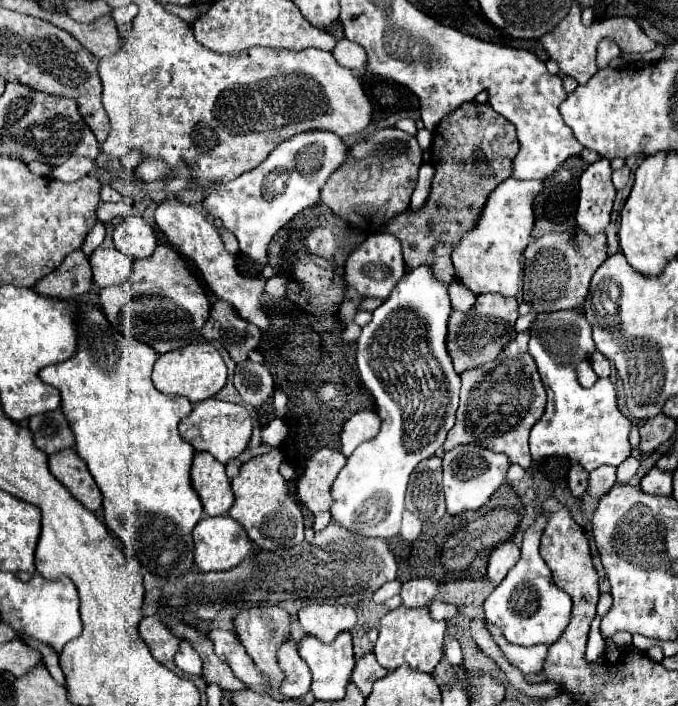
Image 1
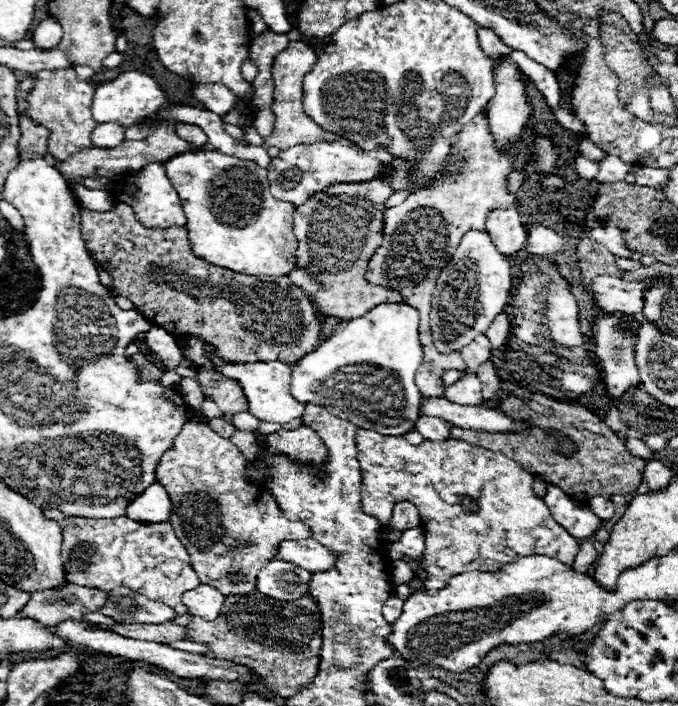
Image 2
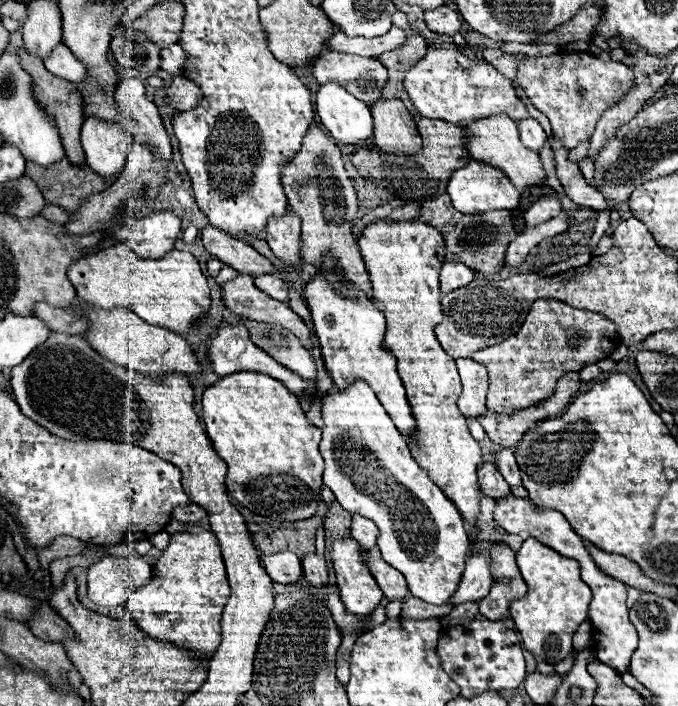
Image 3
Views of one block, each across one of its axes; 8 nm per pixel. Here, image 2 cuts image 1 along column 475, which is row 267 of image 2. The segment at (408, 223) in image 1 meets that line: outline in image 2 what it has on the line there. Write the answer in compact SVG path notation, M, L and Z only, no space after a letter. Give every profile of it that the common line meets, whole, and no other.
M118 202L114 204L112 210L108 212L92 212L92 210L82 210L82 238L88 246L88 250L94 254L94 258L98 260L98 264L110 274L110 280L112 280L112 286L114 286L114 292L118 296L124 296L128 300L134 302L136 310L140 310L154 326L160 326L164 330L168 330L170 334L174 334L176 338L178 336L202 336L206 342L214 344L218 348L218 356L222 356L224 360L228 362L268 362L268 360L280 360L280 362L288 362L288 364L294 364L296 360L300 360L300 356L306 356L308 352L312 352L312 348L316 348L320 344L320 322L312 310L312 304L308 302L308 298L304 296L304 292L300 288L296 288L288 276L268 276L268 278L258 278L258 276L248 276L248 274L238 274L238 272L232 272L228 268L220 268L220 266L214 266L214 264L208 264L206 260L202 258L196 258L192 248L190 248L190 240L188 240L188 230L184 226L172 226L172 228L166 228L166 230L154 230L154 228L146 228L142 226L140 222L134 220L134 210L132 206L124 204L124 202Z

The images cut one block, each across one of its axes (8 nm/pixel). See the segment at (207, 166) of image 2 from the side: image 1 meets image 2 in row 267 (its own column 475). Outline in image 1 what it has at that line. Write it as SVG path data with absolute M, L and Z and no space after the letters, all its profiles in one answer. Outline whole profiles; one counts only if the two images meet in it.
M514 180L500 182L476 218L474 226L460 236L452 248L454 278L474 294L496 292L504 298L516 298L522 286L522 252L530 242L534 226L534 198L542 190L540 180Z

